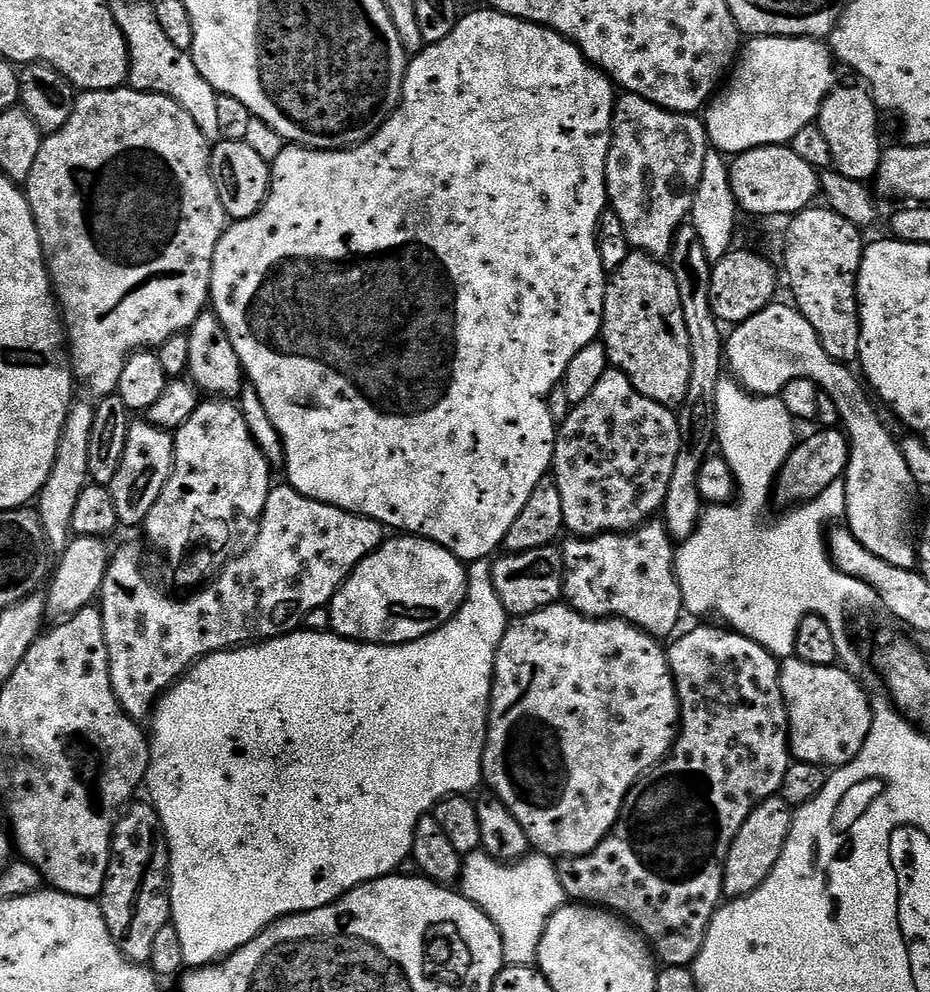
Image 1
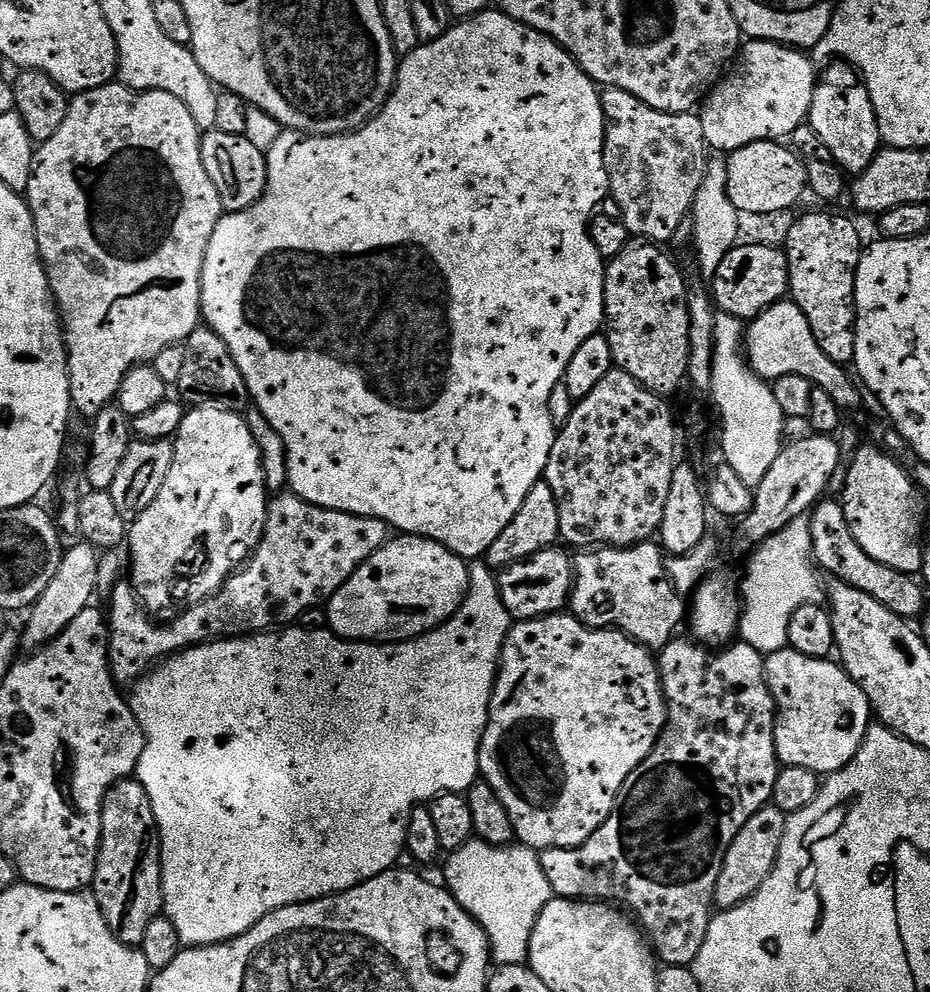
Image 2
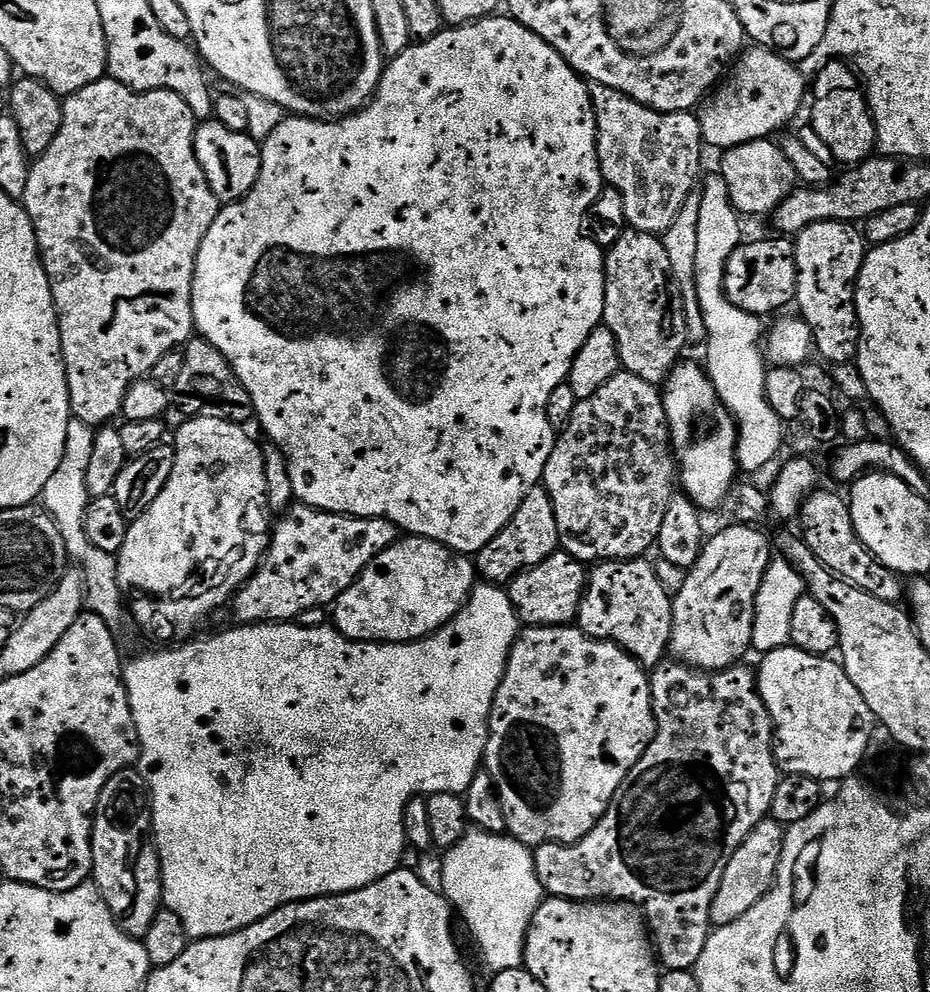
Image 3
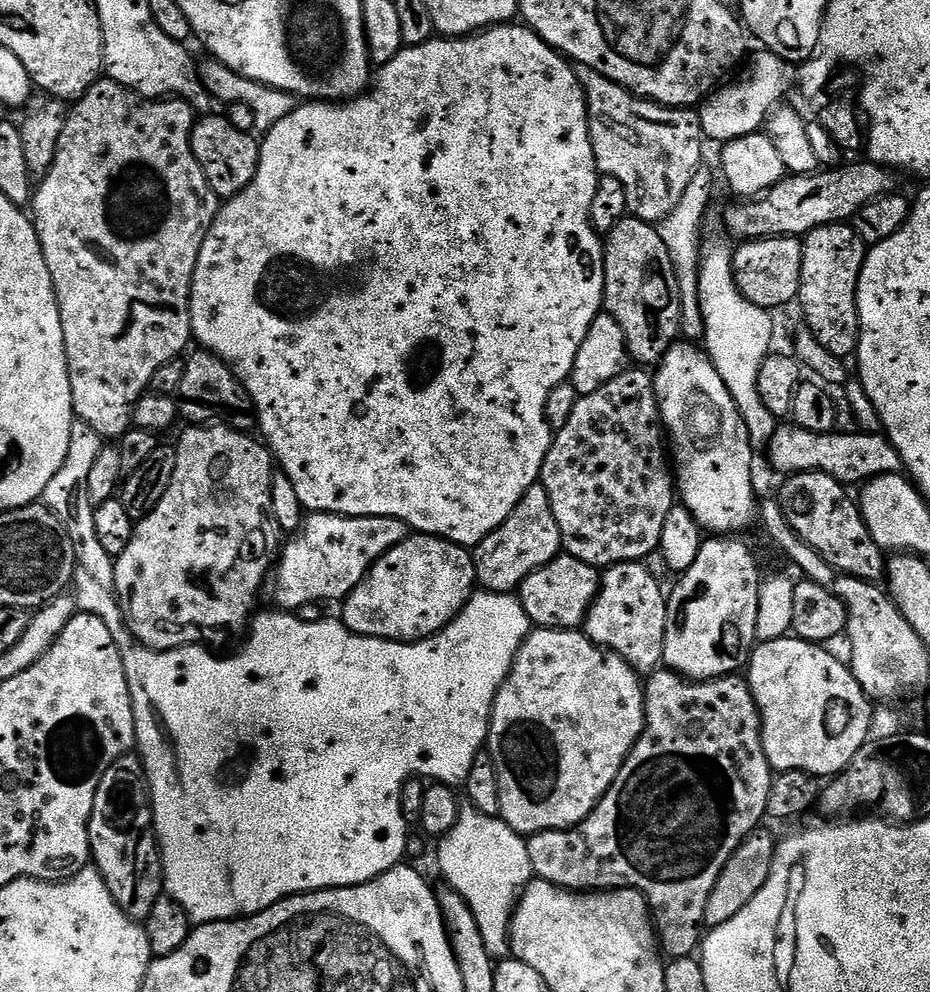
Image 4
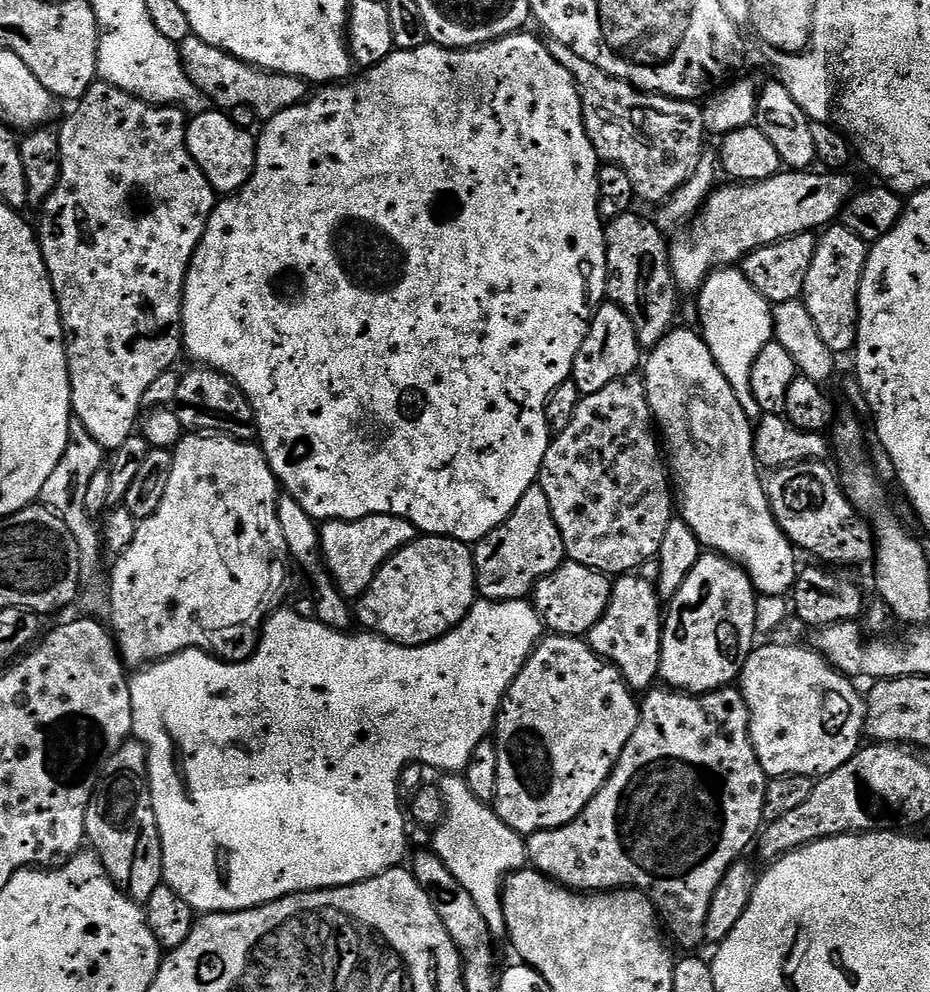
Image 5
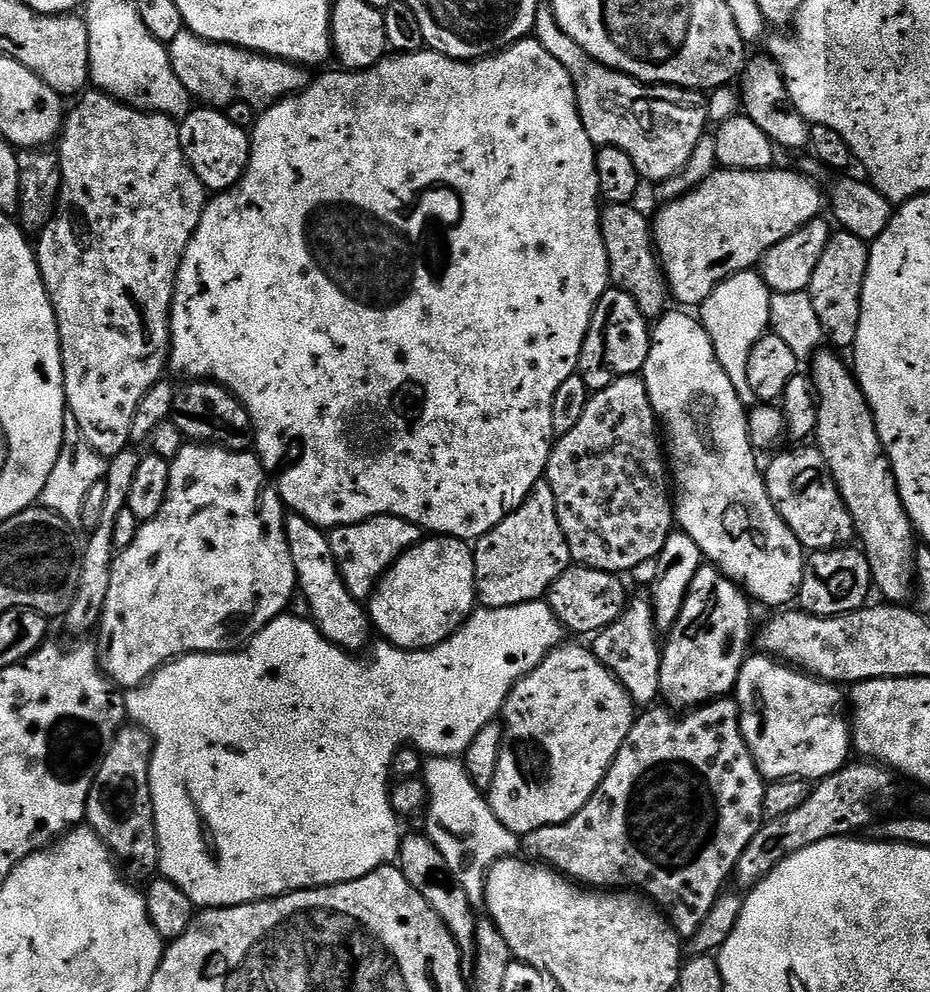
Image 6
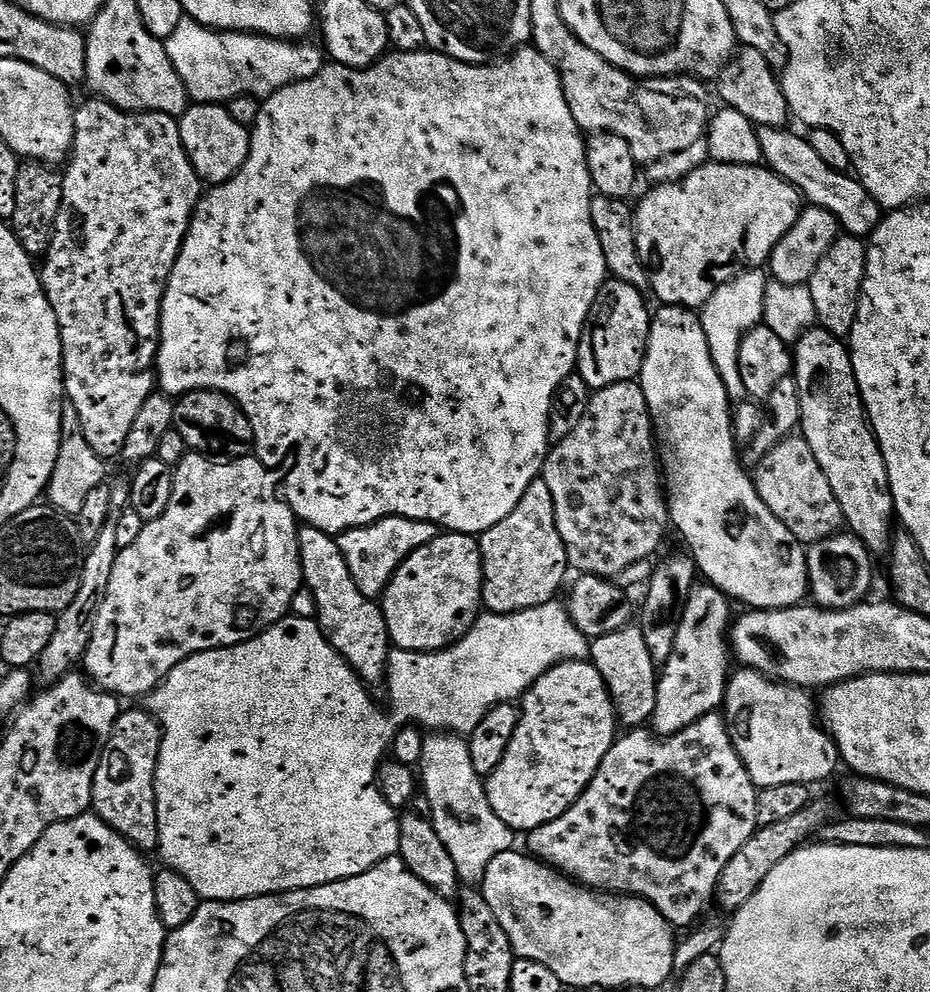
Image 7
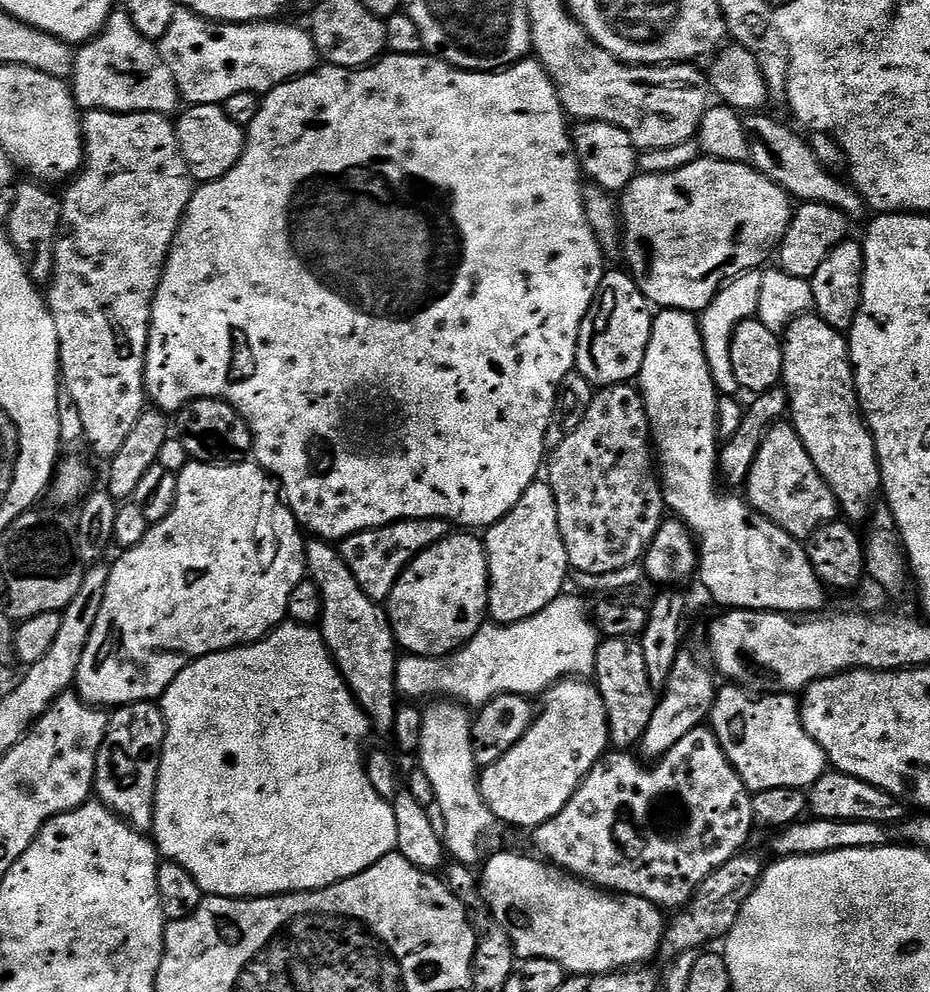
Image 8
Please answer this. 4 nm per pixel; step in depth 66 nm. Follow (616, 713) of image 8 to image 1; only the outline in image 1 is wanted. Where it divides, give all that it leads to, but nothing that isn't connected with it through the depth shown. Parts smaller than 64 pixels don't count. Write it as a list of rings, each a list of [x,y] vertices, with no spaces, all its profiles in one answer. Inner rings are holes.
[[[663,523],[641,524],[632,532],[566,540],[562,544],[563,599],[568,607],[592,620],[624,620],[657,638],[671,637],[681,627],[680,616],[685,611],[676,577],[676,548]]]

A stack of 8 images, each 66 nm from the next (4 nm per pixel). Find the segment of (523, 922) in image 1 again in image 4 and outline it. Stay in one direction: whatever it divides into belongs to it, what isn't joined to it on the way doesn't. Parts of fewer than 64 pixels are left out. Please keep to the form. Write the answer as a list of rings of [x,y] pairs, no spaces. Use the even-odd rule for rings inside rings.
[[[464,806],[460,809],[460,817],[458,822],[452,828],[451,832],[447,832],[443,838],[439,841],[440,849],[436,852],[436,860],[440,863],[440,872],[444,875],[443,883],[455,890],[458,894],[462,894],[462,898],[466,898],[466,902],[470,906],[470,910],[474,914],[474,922],[478,926],[478,930],[482,934],[482,942],[486,942],[486,954],[490,954],[493,961],[499,962],[509,955],[508,952],[508,927],[511,926],[512,920],[514,921],[514,913],[516,911],[516,905],[524,891],[528,887],[530,881],[533,879],[534,873],[532,873],[532,856],[528,853],[528,844],[523,835],[519,832],[515,832],[509,824],[503,818],[497,818],[494,816],[484,816],[477,808],[471,806]]]

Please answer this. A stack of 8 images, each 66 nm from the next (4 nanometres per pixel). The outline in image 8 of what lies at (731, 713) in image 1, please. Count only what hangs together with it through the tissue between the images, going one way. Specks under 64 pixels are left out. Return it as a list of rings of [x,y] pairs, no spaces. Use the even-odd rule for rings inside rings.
[[[711,727],[690,730],[674,750],[654,766],[645,766],[628,750],[609,750],[586,774],[578,790],[554,819],[542,826],[548,835],[548,856],[555,867],[612,894],[641,896],[661,909],[680,910],[696,889],[745,847],[754,829],[752,793],[730,766]]]

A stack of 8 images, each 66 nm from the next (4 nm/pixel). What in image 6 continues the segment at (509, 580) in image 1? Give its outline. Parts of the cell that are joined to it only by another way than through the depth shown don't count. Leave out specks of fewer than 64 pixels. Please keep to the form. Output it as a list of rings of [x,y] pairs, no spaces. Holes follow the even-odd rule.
[[[570,566],[548,588],[546,603],[550,611],[556,615],[556,620],[569,633],[577,632],[578,635],[588,638],[610,626],[624,613],[626,584],[624,580],[620,580],[623,579],[619,575],[610,572]]]

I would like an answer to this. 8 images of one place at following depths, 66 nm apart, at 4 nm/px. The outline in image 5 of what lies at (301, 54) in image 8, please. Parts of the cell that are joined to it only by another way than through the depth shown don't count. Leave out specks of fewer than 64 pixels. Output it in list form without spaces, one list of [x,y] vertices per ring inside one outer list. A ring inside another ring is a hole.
[[[187,36],[178,47],[180,60],[190,82],[194,82],[194,86],[198,86],[198,90],[202,90],[204,97],[217,109],[231,110],[234,106],[250,106],[257,117],[266,122],[274,118],[274,114],[282,114],[282,110],[290,110],[290,106],[307,100],[310,95],[307,80],[265,72],[262,68],[234,58],[229,52],[202,42],[197,36]]]

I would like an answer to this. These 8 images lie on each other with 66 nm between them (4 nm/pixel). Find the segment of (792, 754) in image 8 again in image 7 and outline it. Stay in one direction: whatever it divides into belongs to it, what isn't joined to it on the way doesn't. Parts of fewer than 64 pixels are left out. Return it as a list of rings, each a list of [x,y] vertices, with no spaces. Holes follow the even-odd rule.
[[[741,667],[739,671],[731,673],[722,715],[728,723],[734,750],[757,789],[783,786],[786,782],[816,786],[819,780],[826,779],[841,763],[840,751],[822,727],[814,711],[814,700],[812,704],[808,697],[811,695],[793,684],[770,680],[753,668]]]

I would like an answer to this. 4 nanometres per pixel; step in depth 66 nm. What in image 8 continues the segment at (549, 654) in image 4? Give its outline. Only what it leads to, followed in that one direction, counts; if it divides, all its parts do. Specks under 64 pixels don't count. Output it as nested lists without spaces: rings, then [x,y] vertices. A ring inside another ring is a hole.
[[[565,678],[543,693],[542,700],[545,700],[544,709],[541,712],[539,709],[523,738],[513,748],[506,750],[498,762],[487,765],[478,776],[482,798],[501,825],[539,829],[548,820],[554,819],[562,806],[570,802],[586,774],[590,774],[593,766],[610,748],[606,706],[595,683],[584,678]]]

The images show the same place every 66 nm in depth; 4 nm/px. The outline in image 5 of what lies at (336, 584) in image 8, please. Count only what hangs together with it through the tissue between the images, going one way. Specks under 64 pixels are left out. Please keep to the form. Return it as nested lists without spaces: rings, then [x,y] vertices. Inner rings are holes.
[[[287,494],[281,495],[277,499],[276,513],[278,514],[278,526],[282,526],[282,538],[286,538],[291,563],[295,567],[297,564],[312,579],[312,588],[316,591],[312,591],[316,603],[315,619],[331,628],[351,629],[351,624],[354,624],[354,612],[349,601],[345,600],[342,593],[336,589],[336,582],[332,579],[332,575],[328,573],[320,551],[320,528],[317,521],[313,520],[310,514],[306,514],[306,510],[302,510],[302,506],[298,506],[298,502],[293,496]]]

